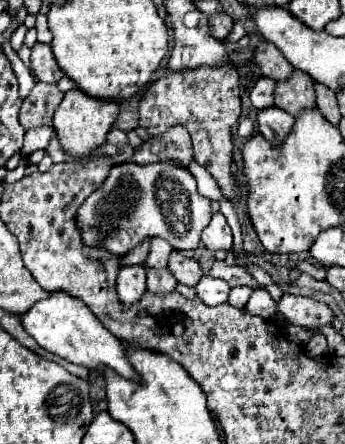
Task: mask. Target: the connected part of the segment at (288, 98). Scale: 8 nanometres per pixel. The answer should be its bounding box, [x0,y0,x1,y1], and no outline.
[276,70,316,116]

